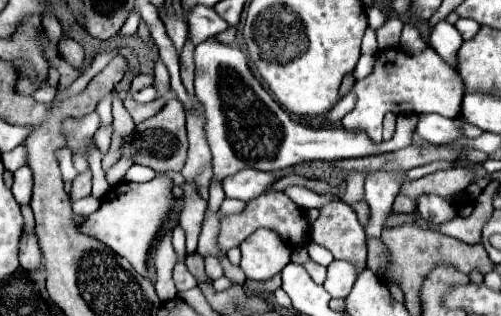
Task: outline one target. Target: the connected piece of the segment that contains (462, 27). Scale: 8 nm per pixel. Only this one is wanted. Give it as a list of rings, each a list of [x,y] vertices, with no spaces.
[[[458,19],[456,29],[462,33],[462,37],[466,41],[466,39],[472,39],[480,31],[480,25],[474,19]]]

